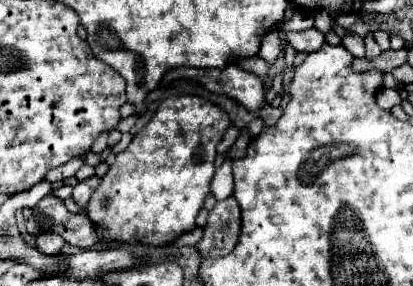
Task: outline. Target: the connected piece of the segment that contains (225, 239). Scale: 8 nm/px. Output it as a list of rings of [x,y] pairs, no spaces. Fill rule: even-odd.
[[[235,197],[217,201],[209,213],[203,239],[197,249],[203,257],[223,257],[233,251],[241,231],[241,209]]]

